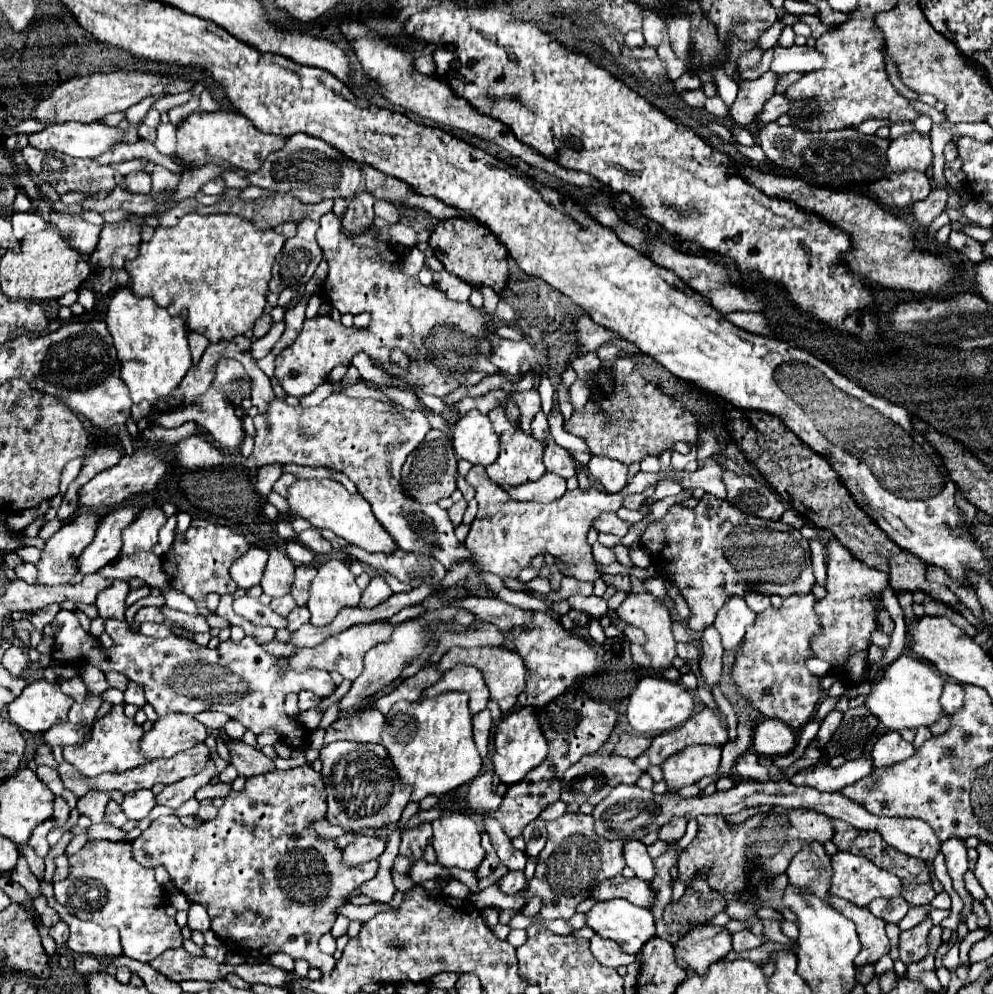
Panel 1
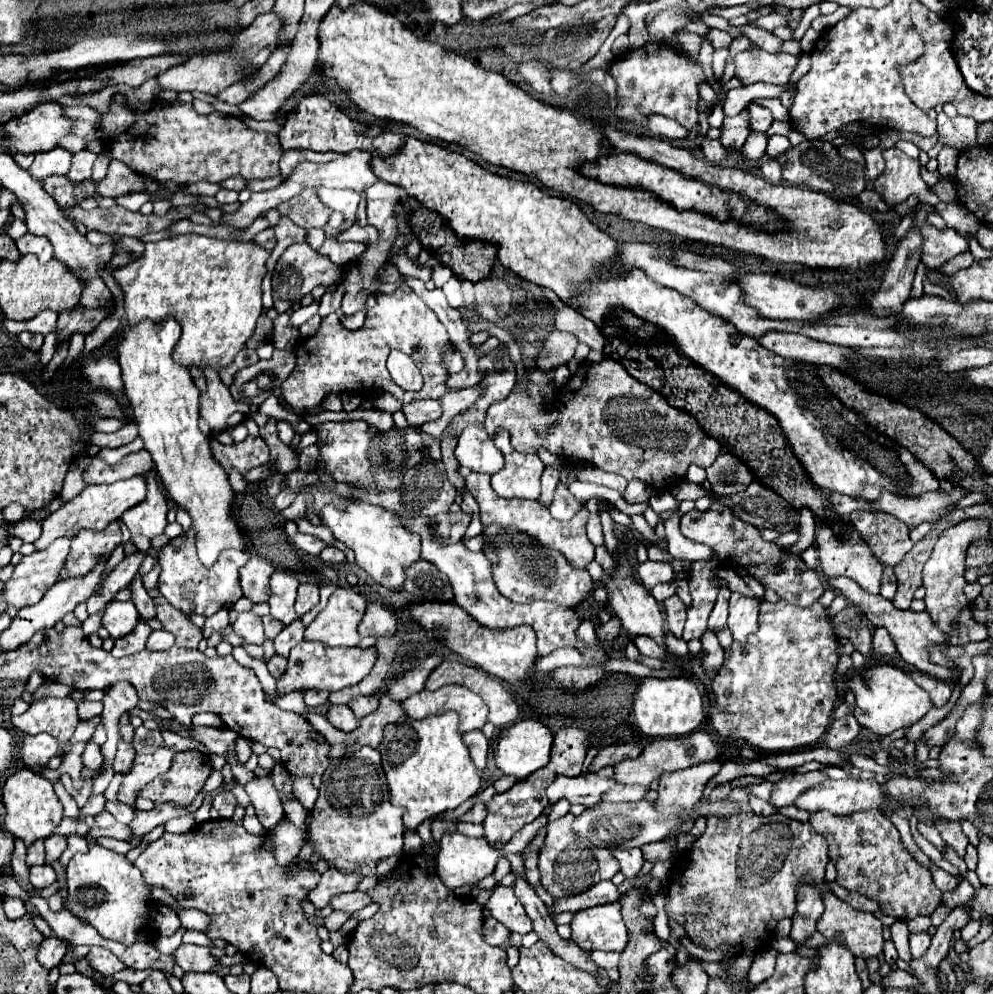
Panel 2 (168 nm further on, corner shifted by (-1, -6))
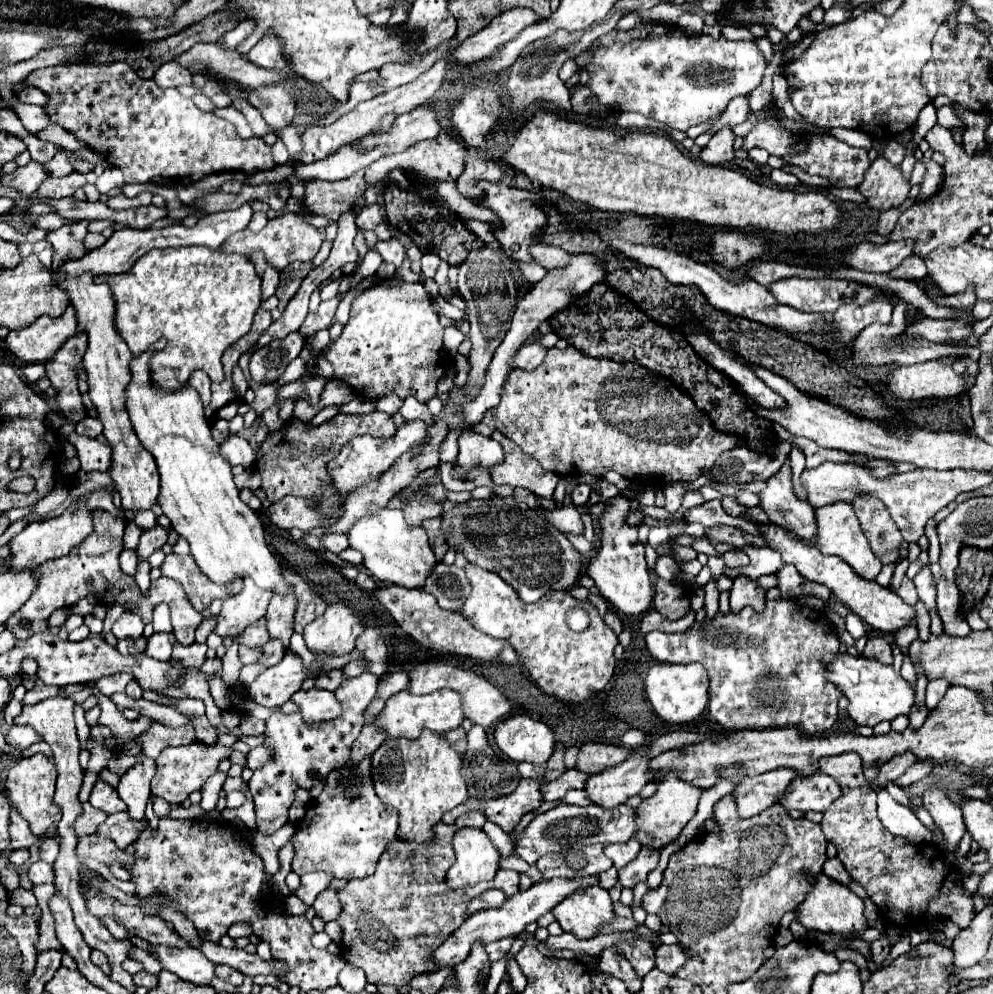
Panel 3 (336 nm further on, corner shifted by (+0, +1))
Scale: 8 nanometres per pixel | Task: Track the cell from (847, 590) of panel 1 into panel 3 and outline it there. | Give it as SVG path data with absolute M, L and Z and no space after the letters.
M828 504L828 506L822 506L822 508L816 510L816 520L818 520L816 548L822 554L834 554L834 556L842 558L864 580L876 580L878 572L882 570L882 564L874 556L874 552L870 550L870 544L868 544L866 536L860 530L860 524L858 524L858 518L856 518L852 506L850 504Z

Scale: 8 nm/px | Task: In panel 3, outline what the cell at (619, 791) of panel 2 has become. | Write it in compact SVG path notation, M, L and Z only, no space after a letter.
M570 790L564 798L559 801L564 804L572 804L577 806L588 806L591 804L590 800L582 790Z

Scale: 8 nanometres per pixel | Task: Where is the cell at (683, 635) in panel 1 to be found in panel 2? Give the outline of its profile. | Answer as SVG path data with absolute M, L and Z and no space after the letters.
M675 595L675 597L669 597L663 601L663 611L665 611L665 621L667 621L667 629L675 635L675 637L681 637L683 633L683 625L685 625L685 605L683 601Z

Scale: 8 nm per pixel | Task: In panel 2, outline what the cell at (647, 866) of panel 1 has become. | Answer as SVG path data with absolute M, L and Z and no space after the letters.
M619 849L619 851L613 851L613 857L619 861L619 871L627 877L627 879L633 879L641 867L643 867L643 853L641 849Z

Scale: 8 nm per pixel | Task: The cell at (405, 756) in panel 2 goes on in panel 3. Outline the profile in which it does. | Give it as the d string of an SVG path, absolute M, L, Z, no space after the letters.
M422 730L416 740L386 738L372 754L372 776L376 780L376 794L386 806L398 812L400 840L430 840L432 826L440 822L446 810L468 800L468 786L462 778L462 756L454 752L444 734Z

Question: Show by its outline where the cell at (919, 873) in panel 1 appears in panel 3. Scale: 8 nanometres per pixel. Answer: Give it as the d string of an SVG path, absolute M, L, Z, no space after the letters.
M844 752L838 756L824 756L824 758L820 758L820 772L826 772L826 774L838 778L842 788L848 788L846 796L842 796L842 800L836 800L828 810L824 810L824 818L820 822L822 832L824 832L826 840L836 846L838 858L844 864L844 868L848 870L848 874L852 876L852 880L856 880L868 892L870 900L878 906L882 918L892 920L888 924L894 924L902 930L928 928L932 924L932 920L939 919L951 920L956 922L960 928L968 928L974 918L972 893L962 888L962 882L958 876L956 876L956 884L954 886L950 884L950 880L948 880L950 868L944 866L942 856L938 852L934 852L932 846L928 846L928 844L916 846L904 838L890 834L882 826L880 818L876 814L876 792L862 774L860 756L856 752Z

